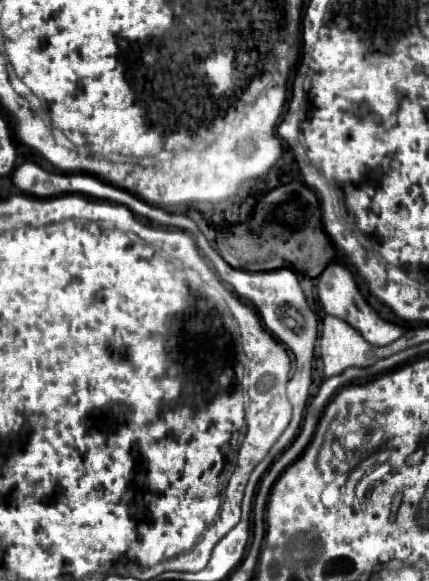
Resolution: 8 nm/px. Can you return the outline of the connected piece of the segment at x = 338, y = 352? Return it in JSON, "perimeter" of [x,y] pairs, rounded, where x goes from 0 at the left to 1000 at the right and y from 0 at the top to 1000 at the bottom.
{"perimeter":[[[758,544],[751,556],[744,602],[758,627],[758,647],[781,647],[814,630],[851,633],[874,627],[879,613],[869,596],[846,585],[837,571],[814,571],[818,558],[786,544]]]}

